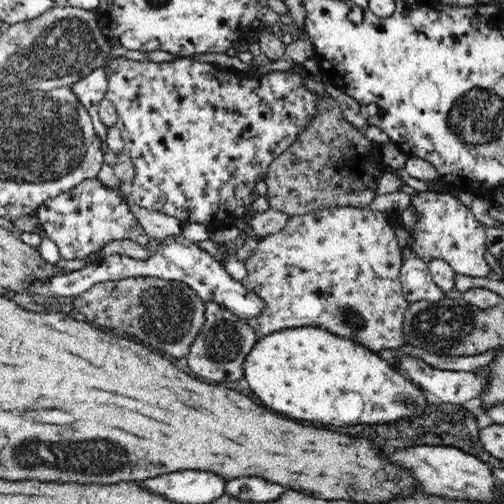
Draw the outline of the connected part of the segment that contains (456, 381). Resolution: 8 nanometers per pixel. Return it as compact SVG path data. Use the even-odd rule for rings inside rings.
M404 357L401 364L407 370L410 381L438 396L442 402L464 404L478 398L486 386L486 379L479 373L438 370L410 357Z

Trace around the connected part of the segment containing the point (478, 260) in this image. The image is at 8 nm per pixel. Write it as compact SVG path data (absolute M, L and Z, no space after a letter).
M416 191L416 195L409 195L411 203L408 206L413 208L415 214L415 223L410 229L412 236L412 243L409 245L410 250L420 260L429 263L431 260L446 261L453 269L456 275L472 276L485 278L491 268L486 261L486 229L487 226L481 223L474 217L471 210L463 206L457 197L450 193L443 193L441 191Z

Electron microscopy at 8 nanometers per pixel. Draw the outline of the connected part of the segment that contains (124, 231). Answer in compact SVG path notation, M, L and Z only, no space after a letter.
M100 179L82 181L69 191L60 193L37 208L36 215L48 238L57 244L60 258L64 260L82 260L112 240L128 238L141 246L148 243L149 235L132 215L127 202L118 191L100 183Z

